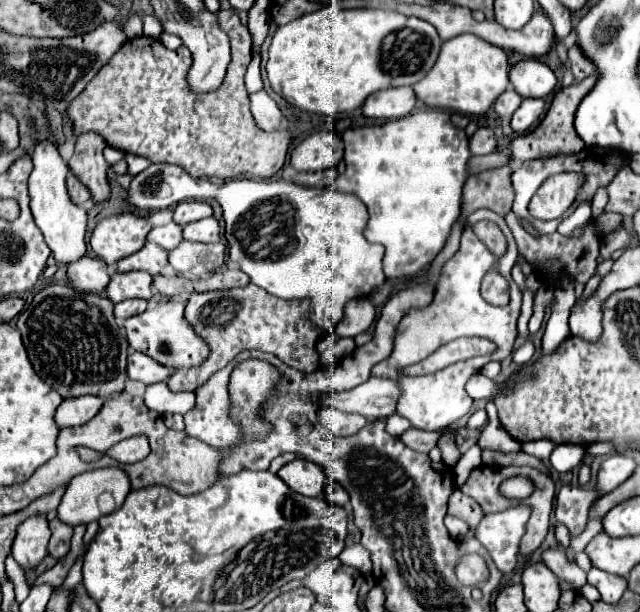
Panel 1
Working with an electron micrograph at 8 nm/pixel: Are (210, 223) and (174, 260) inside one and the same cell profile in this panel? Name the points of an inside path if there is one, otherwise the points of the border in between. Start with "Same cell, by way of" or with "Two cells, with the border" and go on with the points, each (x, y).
Two cells, with the border (184, 239), (190, 240), (191, 242), (200, 242), (205, 244), (216, 244), (220, 241)

